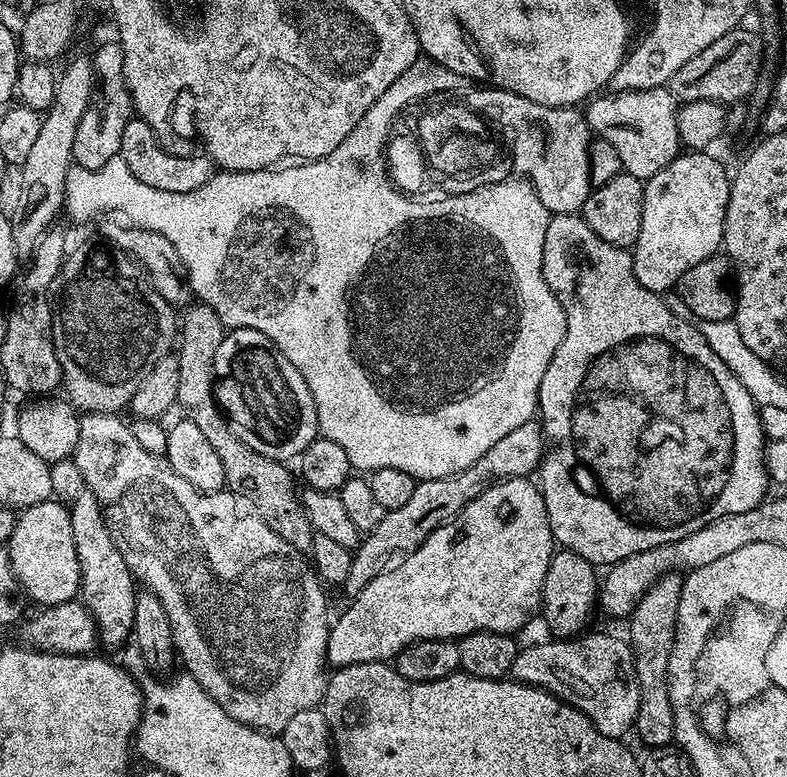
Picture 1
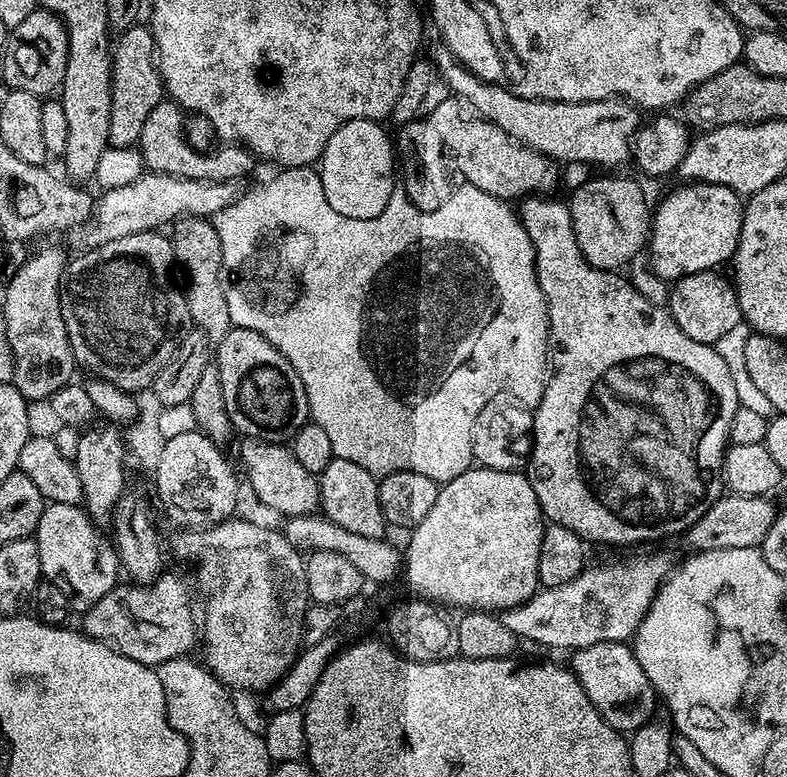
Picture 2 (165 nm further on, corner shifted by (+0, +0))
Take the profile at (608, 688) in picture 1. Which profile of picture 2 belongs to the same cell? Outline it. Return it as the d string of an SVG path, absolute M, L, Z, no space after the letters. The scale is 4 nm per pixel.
M618 640L594 642L594 646L575 649L571 656L570 667L582 690L586 690L586 698L594 702L611 728L621 734L631 734L649 719L648 711L654 701L652 683L646 678L646 670L642 670L636 653L627 643Z

